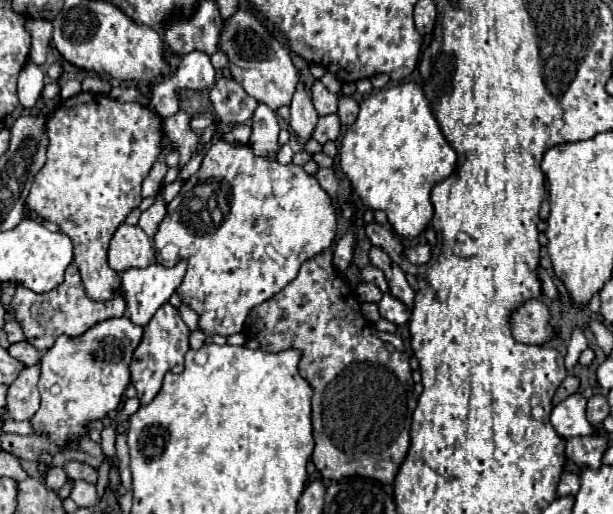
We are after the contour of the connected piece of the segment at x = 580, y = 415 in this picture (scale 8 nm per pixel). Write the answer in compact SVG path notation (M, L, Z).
M579 392L571 394L569 398L559 402L557 406L553 406L553 410L551 410L551 424L553 424L555 432L559 436L563 436L563 438L593 434L595 428L587 422L585 406L587 406L587 400Z

